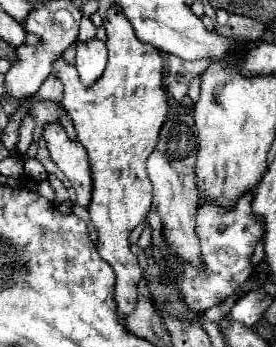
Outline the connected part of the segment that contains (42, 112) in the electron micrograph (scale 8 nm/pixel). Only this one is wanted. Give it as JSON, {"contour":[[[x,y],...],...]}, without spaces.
{"contour":[[[32,100],[32,106],[28,110],[28,114],[34,118],[36,128],[34,128],[34,140],[28,148],[28,158],[36,158],[38,152],[38,142],[42,140],[44,128],[46,124],[52,122],[60,122],[60,104],[52,102],[52,100]]]}

